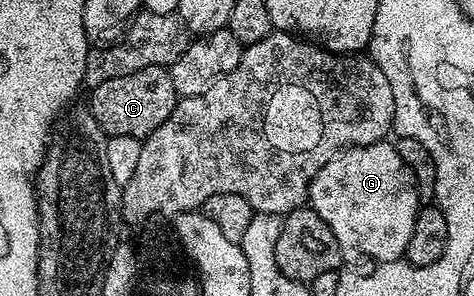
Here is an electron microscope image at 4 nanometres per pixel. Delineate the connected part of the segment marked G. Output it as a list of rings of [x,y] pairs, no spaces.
[[[389,142],[368,144],[362,148],[347,148],[340,152],[335,159],[327,162],[327,166],[323,166],[309,183],[307,204],[317,211],[319,218],[323,218],[327,226],[331,226],[331,234],[335,234],[335,242],[339,242],[341,259],[346,265],[365,264],[370,260],[370,265],[376,266],[402,259],[407,242],[411,242],[411,230],[415,230],[419,211],[413,172]]]

